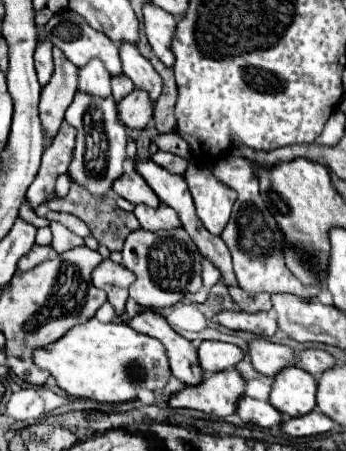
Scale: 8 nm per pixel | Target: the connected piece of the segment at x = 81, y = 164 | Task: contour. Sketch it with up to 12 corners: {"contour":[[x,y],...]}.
{"contour":[[76,93],[68,175],[102,199],[124,175],[128,137],[112,97]]}

